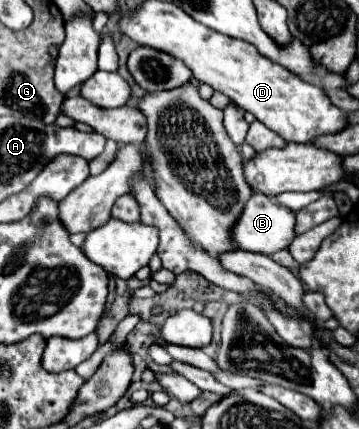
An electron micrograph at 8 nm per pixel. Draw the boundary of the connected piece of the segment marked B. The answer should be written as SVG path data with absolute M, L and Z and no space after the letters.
M252 193L248 203L244 205L240 217L232 225L230 239L236 245L236 249L272 255L280 249L286 249L292 243L292 239L294 239L292 225L294 223L296 223L296 219L294 219L294 213L290 209L278 205L276 201L268 201L268 197L260 197L260 193Z

